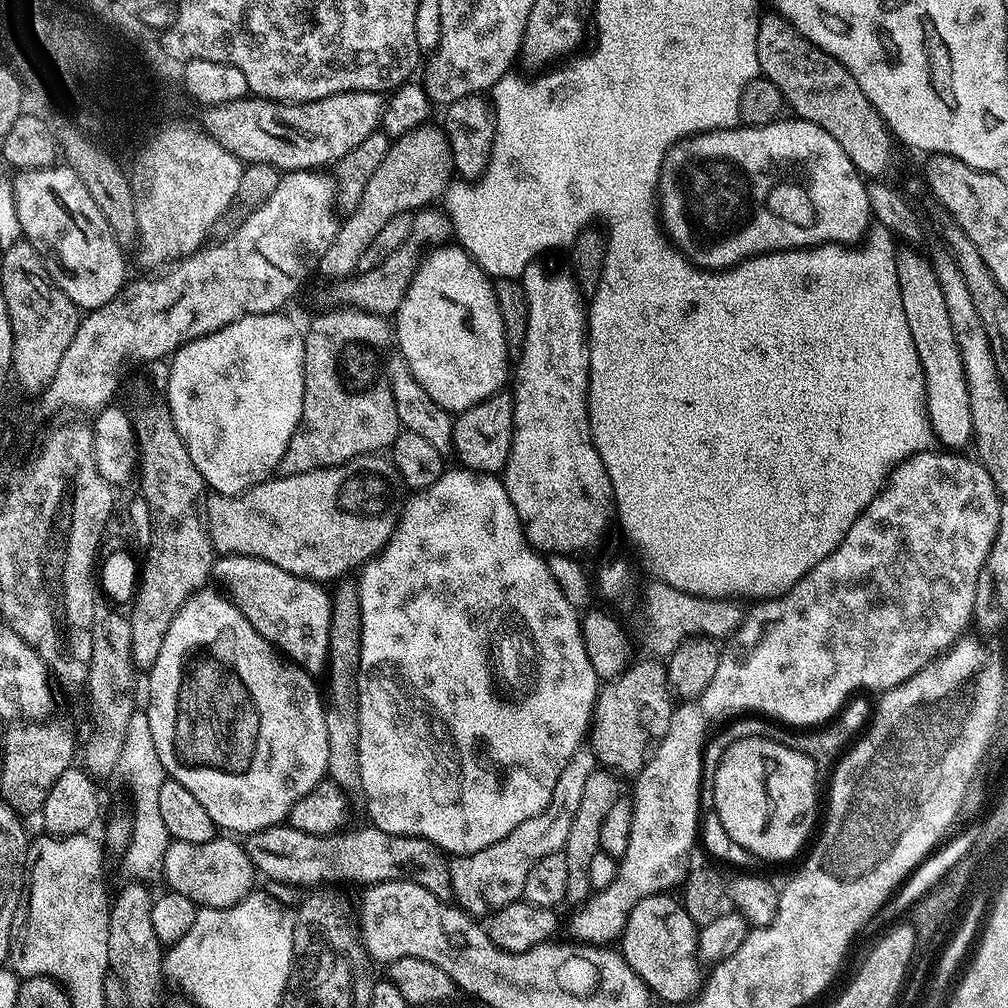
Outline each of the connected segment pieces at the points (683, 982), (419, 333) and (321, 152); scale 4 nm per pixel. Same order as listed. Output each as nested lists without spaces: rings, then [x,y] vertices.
[[[657,894],[642,898],[642,902],[638,902],[634,910],[630,910],[630,918],[624,927],[623,936],[618,941],[618,948],[625,962],[634,970],[634,974],[638,974],[638,978],[642,978],[645,989],[655,999],[657,996],[658,999],[665,1000],[668,1004],[680,1006],[684,1001],[691,1000],[697,995],[702,984],[701,965],[698,963],[696,951],[697,935],[698,925],[690,918],[690,914],[686,914],[683,903],[677,897],[675,900],[672,894]]]
[[[441,246],[429,251],[428,255],[420,261],[418,270],[408,287],[406,298],[402,298],[402,306],[394,313],[394,344],[399,355],[403,356],[405,362],[410,366],[414,378],[418,378],[422,390],[426,390],[426,394],[430,394],[430,398],[434,398],[434,402],[438,402],[438,406],[442,406],[447,412],[453,414],[465,412],[470,406],[490,398],[495,392],[501,391],[507,385],[504,383],[507,380],[509,383],[510,380],[510,361],[506,350],[506,338],[502,334],[502,314],[498,314],[498,302],[494,298],[492,285],[493,281],[488,273],[483,272],[463,248]]]
[[[339,92],[305,104],[245,98],[207,109],[203,127],[242,162],[269,164],[284,172],[335,165],[381,127],[386,100],[379,92]]]

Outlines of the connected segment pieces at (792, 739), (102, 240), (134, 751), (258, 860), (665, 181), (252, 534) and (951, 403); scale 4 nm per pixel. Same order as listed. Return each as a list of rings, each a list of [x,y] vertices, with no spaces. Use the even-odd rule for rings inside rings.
[[[860,694],[853,695],[835,719],[825,723],[823,726],[817,727],[815,730],[793,730],[791,727],[781,726],[771,719],[757,718],[755,715],[748,714],[743,718],[736,718],[731,722],[725,723],[723,727],[719,729],[721,732],[718,733],[716,737],[713,735],[711,739],[705,743],[704,761],[702,762],[702,770],[700,771],[700,811],[702,815],[698,825],[698,836],[702,844],[704,840],[705,850],[708,851],[714,859],[725,860],[728,864],[748,864],[753,863],[754,860],[745,848],[738,846],[738,842],[734,842],[734,838],[730,838],[730,834],[726,834],[726,826],[722,826],[722,822],[716,813],[714,778],[718,770],[718,762],[722,758],[724,751],[734,742],[741,740],[743,736],[761,736],[767,740],[778,742],[787,748],[809,753],[812,761],[818,766],[824,766],[824,764],[828,763],[831,765],[833,761],[837,759],[838,754],[843,753],[845,749],[857,739],[861,729],[869,723],[870,704],[867,704],[862,697],[863,695]]]
[[[67,166],[20,170],[15,173],[14,179],[12,180],[12,189],[14,190],[14,206],[18,206],[18,222],[22,222],[23,239],[27,240],[29,244],[32,244],[36,253],[44,259],[44,265],[48,273],[52,276],[52,281],[64,291],[66,298],[74,301],[77,309],[80,310],[100,308],[106,302],[114,299],[126,283],[126,275],[124,276],[124,256],[126,256],[126,252],[114,238],[114,230],[110,230],[110,222],[106,222],[102,210],[98,210],[98,202],[94,202],[94,198],[90,198],[90,190],[86,190],[82,178],[78,178],[76,171]]]
[[[137,708],[126,726],[126,740],[123,742],[122,755],[119,759],[118,770],[132,782],[134,798],[132,802],[135,808],[135,834],[132,835],[131,846],[126,854],[127,859],[136,862],[136,868],[140,872],[156,873],[163,867],[165,852],[171,844],[171,836],[163,825],[162,814],[158,807],[158,790],[162,788],[162,782],[168,778],[167,772],[154,750],[153,735],[150,732],[150,720],[147,711]]]
[[[285,822],[276,824],[261,832],[253,832],[247,837],[248,857],[252,859],[252,867],[261,877],[269,876],[280,884],[360,884],[371,886],[390,882],[391,880],[412,880],[418,886],[430,890],[440,901],[444,902],[453,895],[452,878],[448,865],[449,857],[441,852],[429,840],[421,840],[419,836],[395,836],[382,830],[365,826],[353,832],[341,830],[331,836],[306,834],[306,830],[298,830]]]
[[[781,118],[773,124],[757,124],[755,126],[737,126],[724,128],[720,132],[702,132],[698,136],[689,136],[687,140],[673,144],[664,159],[660,171],[660,190],[658,207],[664,225],[673,244],[694,264],[709,270],[723,270],[750,256],[758,256],[762,252],[786,252],[797,248],[811,248],[821,244],[855,245],[860,242],[872,220],[872,211],[868,201],[868,184],[860,171],[846,158],[846,150],[822,130],[822,126],[814,126],[814,122],[806,122],[799,118]]]
[[[365,454],[363,456],[350,458],[344,464],[335,464],[329,468],[315,468],[306,474],[294,474],[293,476],[280,474],[275,478],[265,480],[263,484],[255,484],[253,488],[247,488],[244,492],[240,493],[239,496],[209,495],[206,500],[206,523],[208,526],[208,533],[212,536],[212,547],[217,553],[231,554],[234,556],[253,556],[254,558],[270,562],[274,566],[278,566],[290,574],[301,576],[307,580],[314,580],[317,582],[329,582],[328,580],[332,580],[331,582],[336,582],[341,578],[347,577],[344,576],[347,572],[354,571],[353,573],[355,573],[357,569],[367,564],[372,557],[376,556],[384,549],[385,542],[392,537],[396,529],[396,522],[398,519],[396,496],[402,495],[401,497],[403,497],[405,492],[406,485],[404,481],[401,480],[398,470],[387,455]]]
[[[904,250],[896,256],[896,287],[902,294],[902,314],[906,314],[906,326],[914,340],[924,375],[924,409],[928,412],[928,424],[932,435],[941,440],[948,450],[964,450],[973,443],[972,419],[966,376],[962,366],[960,347],[950,326],[950,314],[946,314],[946,302],[942,299],[942,286],[938,286],[936,272],[931,261],[918,256],[914,250]]]

